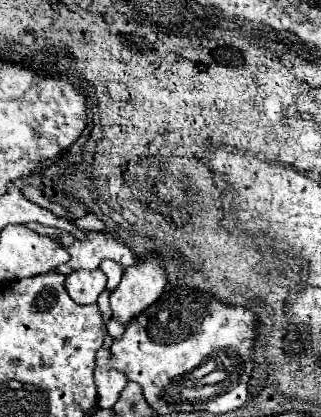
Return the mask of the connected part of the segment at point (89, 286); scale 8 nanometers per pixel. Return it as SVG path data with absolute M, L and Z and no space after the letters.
M74 270L66 278L66 290L76 304L94 304L104 288L106 276L102 270Z

